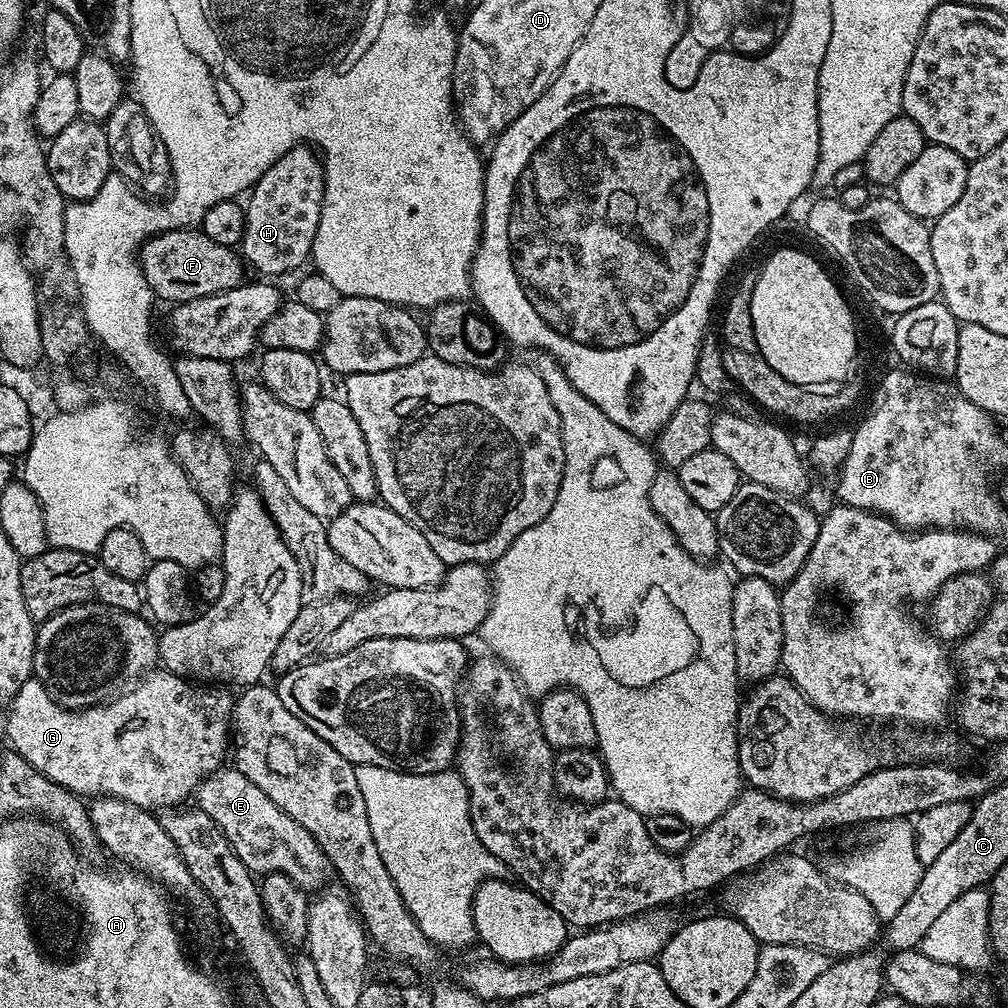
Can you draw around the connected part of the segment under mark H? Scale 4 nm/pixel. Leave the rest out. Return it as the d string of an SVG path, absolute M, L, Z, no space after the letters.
M296 150L291 154L284 156L281 158L281 160L276 162L274 166L272 166L270 170L266 172L266 174L262 174L262 178L257 182L255 188L251 189L250 195L247 197L249 200L248 204L246 203L246 211L244 214L244 239L242 241L242 249L244 248L244 254L242 252L242 256L245 261L248 259L249 262L252 263L262 275L264 275L261 276L264 278L276 278L272 276L280 276L283 274L283 272L292 272L295 270L295 268L302 267L304 263L307 265L312 255L312 247L314 246L316 231L318 230L318 226L322 223L320 211L324 205L324 172L323 169L317 164L317 161L315 164L315 162L312 161L306 153L300 151L304 150Z

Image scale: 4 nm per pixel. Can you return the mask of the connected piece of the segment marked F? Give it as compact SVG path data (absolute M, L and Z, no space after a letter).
M181 230L151 235L138 248L138 268L152 287L153 297L172 300L173 305L184 300L213 296L241 283L244 272L241 259L233 249L210 242L203 230Z

